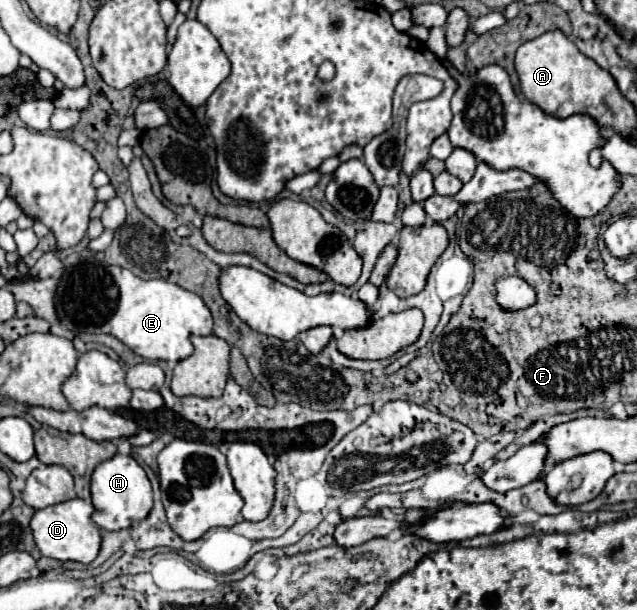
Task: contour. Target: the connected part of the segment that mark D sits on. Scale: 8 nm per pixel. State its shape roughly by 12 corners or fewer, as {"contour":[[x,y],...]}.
{"contour":[[83,499],[31,517],[45,557],[91,563],[101,547]]}

